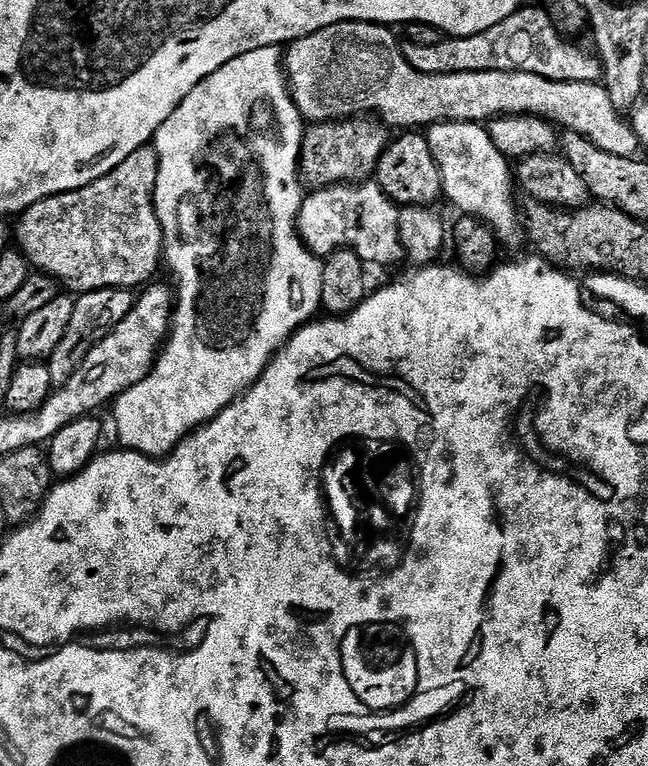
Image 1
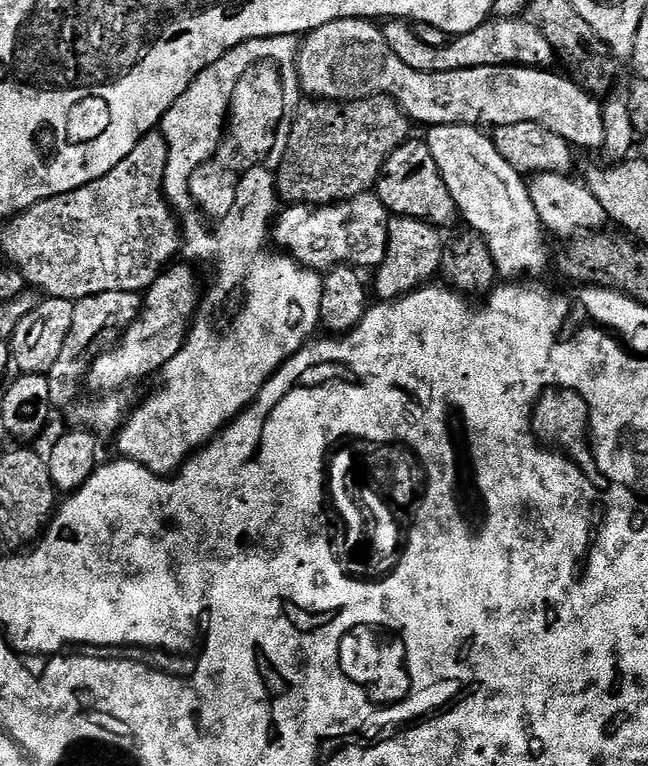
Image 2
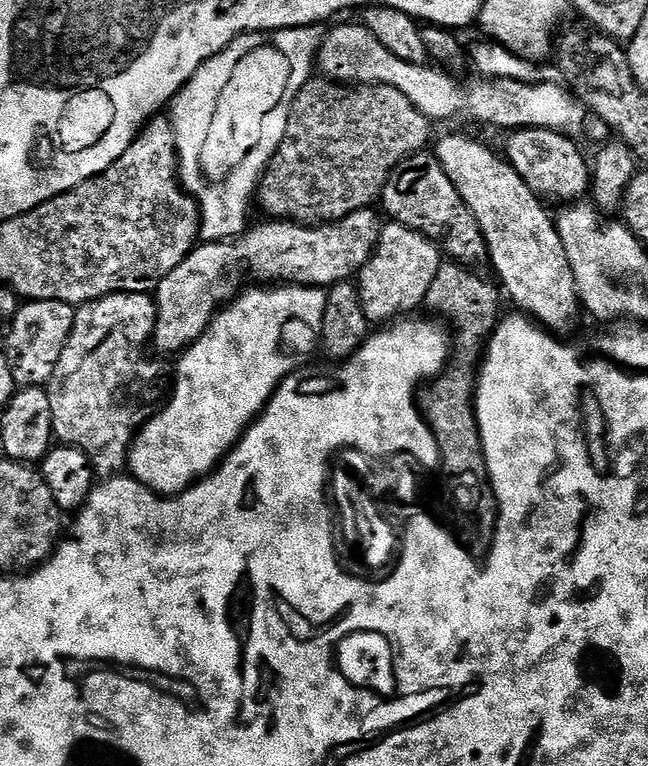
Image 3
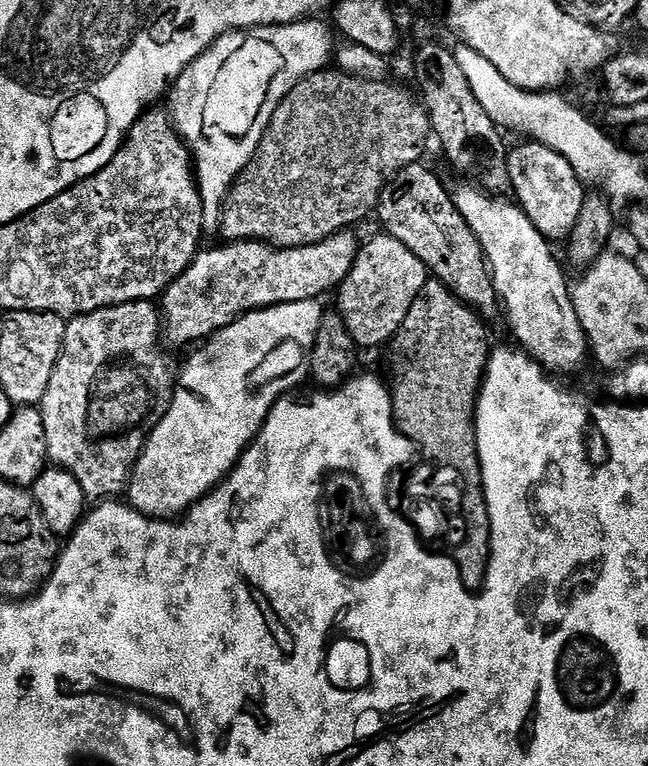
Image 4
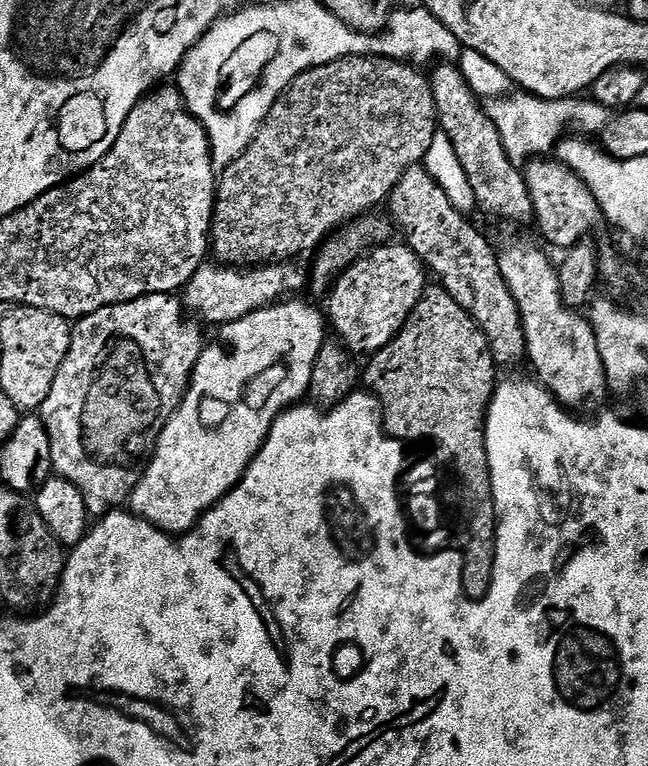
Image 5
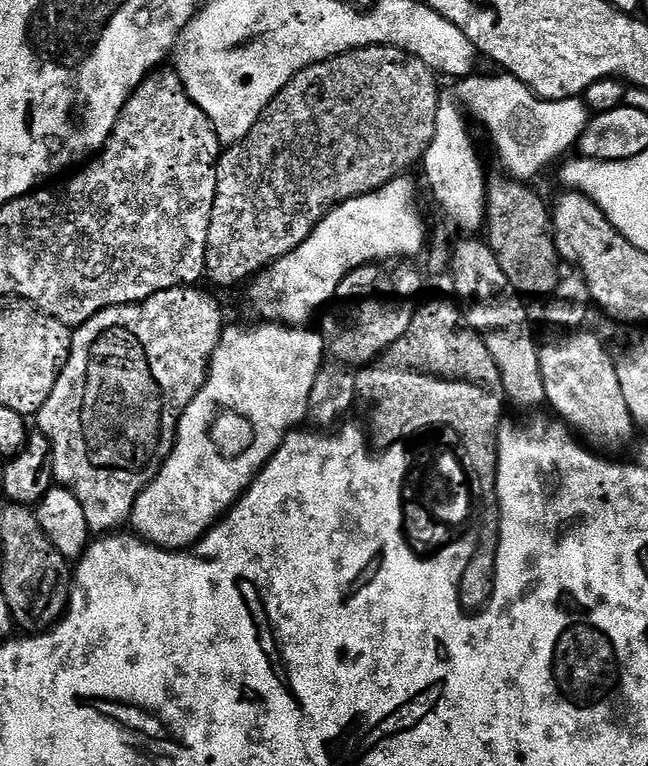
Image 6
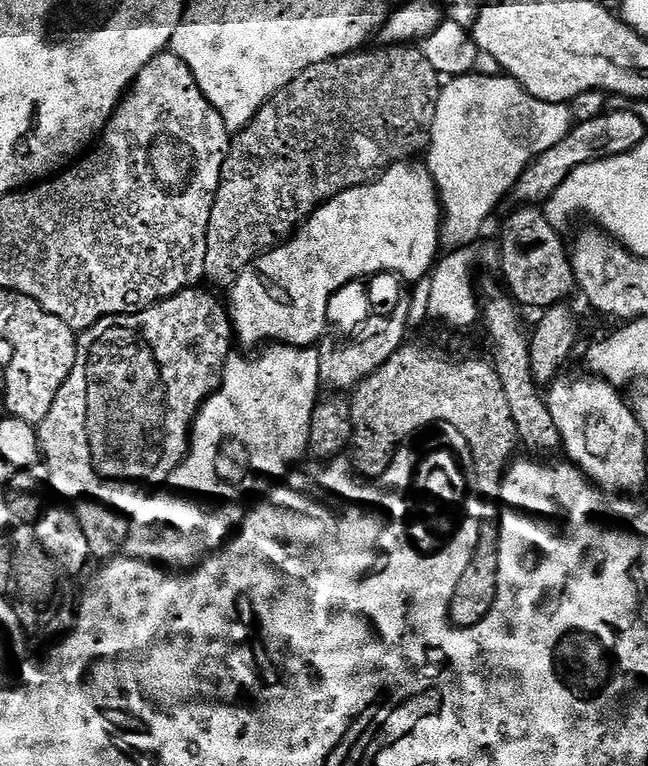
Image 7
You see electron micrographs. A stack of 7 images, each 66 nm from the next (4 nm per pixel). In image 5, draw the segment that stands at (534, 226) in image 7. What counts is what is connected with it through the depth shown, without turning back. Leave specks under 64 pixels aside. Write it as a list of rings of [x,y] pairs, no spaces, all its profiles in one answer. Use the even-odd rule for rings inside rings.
[[[442,62],[429,73],[439,125],[457,152],[466,178],[476,195],[476,203],[492,216],[509,216],[512,220],[533,219],[532,199],[524,173],[507,156],[498,128],[486,113],[485,105],[474,93],[457,65]]]

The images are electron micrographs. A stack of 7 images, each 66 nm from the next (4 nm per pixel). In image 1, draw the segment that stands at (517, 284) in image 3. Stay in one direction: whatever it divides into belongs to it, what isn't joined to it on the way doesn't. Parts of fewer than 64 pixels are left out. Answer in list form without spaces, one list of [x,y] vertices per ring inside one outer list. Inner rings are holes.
[[[447,120],[445,124],[433,124],[426,132],[428,141],[430,142],[430,150],[434,154],[434,158],[438,162],[438,170],[440,171],[440,186],[443,195],[448,196],[448,200],[459,211],[466,216],[476,216],[482,223],[492,227],[492,231],[496,233],[497,241],[501,245],[516,244],[522,240],[522,216],[518,211],[518,200],[516,204],[516,196],[512,193],[512,184],[514,186],[514,172],[510,167],[510,161],[507,156],[503,156],[498,150],[498,146],[494,146],[494,142],[490,138],[487,127],[483,123],[467,124],[466,122],[454,122]]]

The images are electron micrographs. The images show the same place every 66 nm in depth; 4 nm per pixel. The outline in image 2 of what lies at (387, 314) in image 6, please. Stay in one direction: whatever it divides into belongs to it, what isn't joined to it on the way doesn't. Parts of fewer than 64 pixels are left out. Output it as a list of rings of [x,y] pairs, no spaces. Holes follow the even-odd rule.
[[[392,216],[388,222],[386,258],[374,272],[375,299],[380,302],[398,300],[401,296],[407,296],[417,288],[427,285],[431,281],[428,279],[432,275],[435,277],[440,271],[442,254],[446,247],[446,240],[440,236],[443,236],[441,229],[435,224],[429,224],[426,220],[409,216]]]

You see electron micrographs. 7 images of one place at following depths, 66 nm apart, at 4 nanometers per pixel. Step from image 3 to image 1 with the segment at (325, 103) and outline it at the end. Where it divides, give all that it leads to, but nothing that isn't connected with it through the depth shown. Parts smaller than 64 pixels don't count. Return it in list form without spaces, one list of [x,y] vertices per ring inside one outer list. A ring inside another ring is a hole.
[[[349,118],[327,124],[312,124],[304,133],[300,147],[299,173],[309,189],[329,188],[335,184],[355,184],[369,179],[376,163],[390,143],[389,129],[376,118]]]

